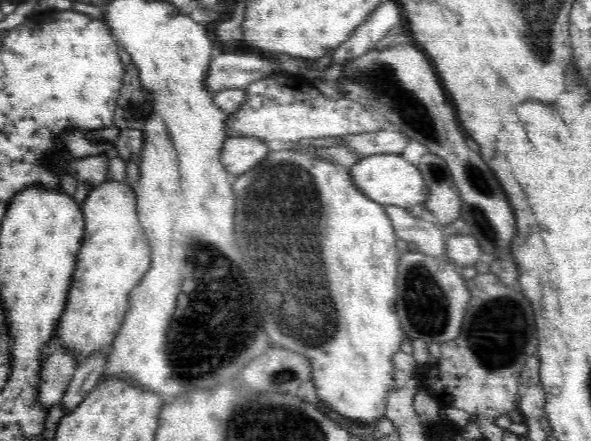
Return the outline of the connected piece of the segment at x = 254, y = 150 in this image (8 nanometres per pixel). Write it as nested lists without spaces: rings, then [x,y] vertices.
[[[227,138],[221,150],[221,163],[234,179],[254,168],[269,151],[268,143],[258,138]]]

